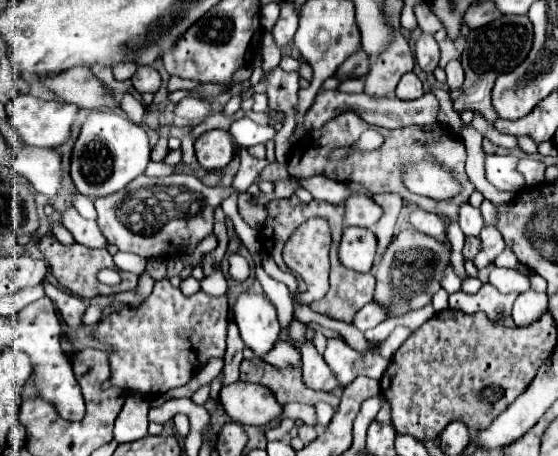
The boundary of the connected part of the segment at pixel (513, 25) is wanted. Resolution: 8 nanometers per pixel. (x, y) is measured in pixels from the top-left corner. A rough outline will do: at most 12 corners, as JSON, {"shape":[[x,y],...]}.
{"shape":[[501,16],[471,30],[451,90],[455,112],[489,124],[491,88],[531,50],[527,16]]}

